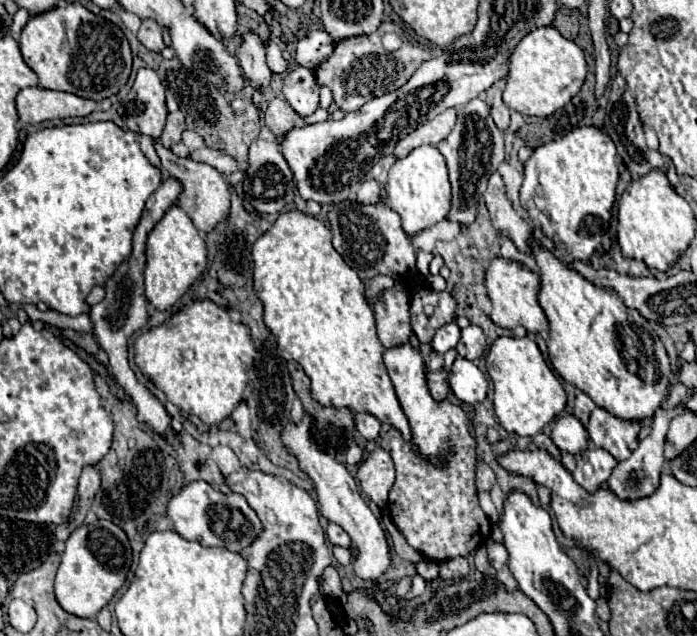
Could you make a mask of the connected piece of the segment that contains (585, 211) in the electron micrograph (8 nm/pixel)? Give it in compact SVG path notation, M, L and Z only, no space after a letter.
M593 126L574 127L566 135L554 139L549 144L535 148L531 158L525 162L525 180L521 186L521 202L529 206L529 214L535 226L549 238L557 240L563 246L563 258L567 262L573 260L589 260L589 256L601 244L605 230L609 228L611 210L615 202L615 186L620 173L620 162L613 140Z

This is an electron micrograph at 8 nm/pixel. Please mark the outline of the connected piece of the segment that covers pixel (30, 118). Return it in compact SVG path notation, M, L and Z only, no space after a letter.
M23 88L17 94L19 120L25 124L39 124L45 120L63 118L83 118L95 110L97 102L77 98L69 92L43 90L43 88Z

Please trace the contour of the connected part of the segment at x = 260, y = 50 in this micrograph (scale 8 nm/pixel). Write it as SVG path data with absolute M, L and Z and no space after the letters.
M245 34L243 44L237 52L237 60L245 78L259 90L265 92L269 88L273 72L265 64L265 46L257 34Z

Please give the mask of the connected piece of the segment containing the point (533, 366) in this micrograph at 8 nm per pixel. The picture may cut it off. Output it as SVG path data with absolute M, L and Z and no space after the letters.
M497 338L487 354L487 372L495 386L495 416L499 424L517 436L535 436L567 404L567 394L559 378L543 360L541 350L531 338Z

